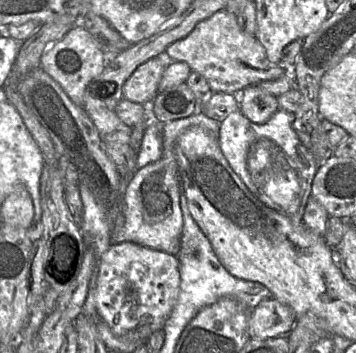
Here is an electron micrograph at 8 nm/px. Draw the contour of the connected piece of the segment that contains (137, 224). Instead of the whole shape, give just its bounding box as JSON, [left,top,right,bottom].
[111,158,183,256]

